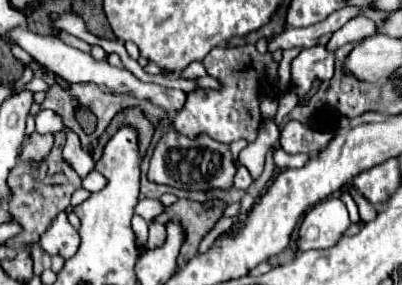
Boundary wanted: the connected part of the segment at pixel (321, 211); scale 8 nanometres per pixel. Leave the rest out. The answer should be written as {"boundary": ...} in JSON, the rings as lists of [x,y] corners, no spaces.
{"boundary":[[[336,196],[324,198],[320,204],[304,214],[298,230],[296,254],[312,248],[332,248],[340,242],[348,228],[350,218],[344,202]]]}

